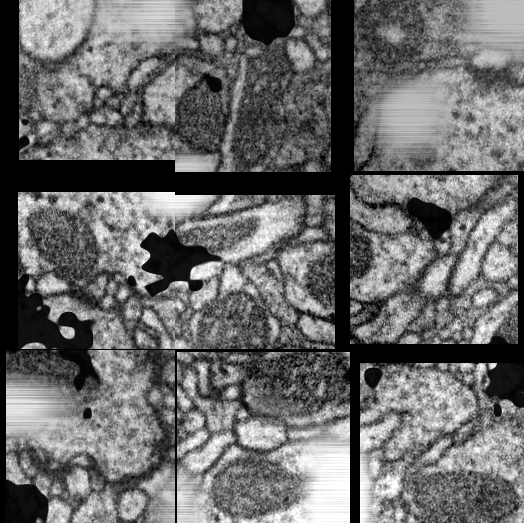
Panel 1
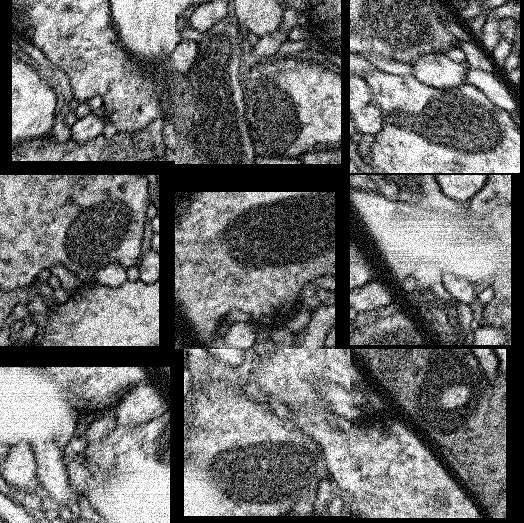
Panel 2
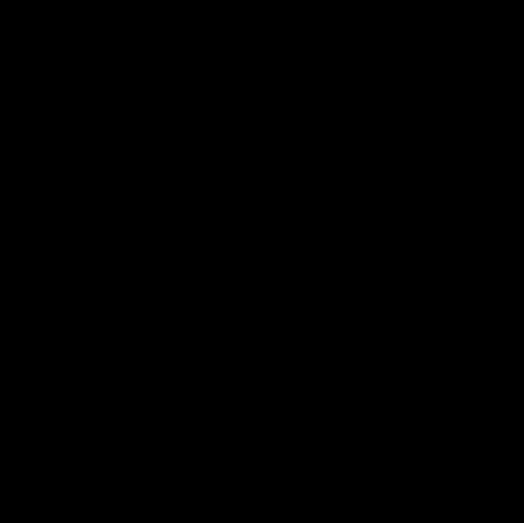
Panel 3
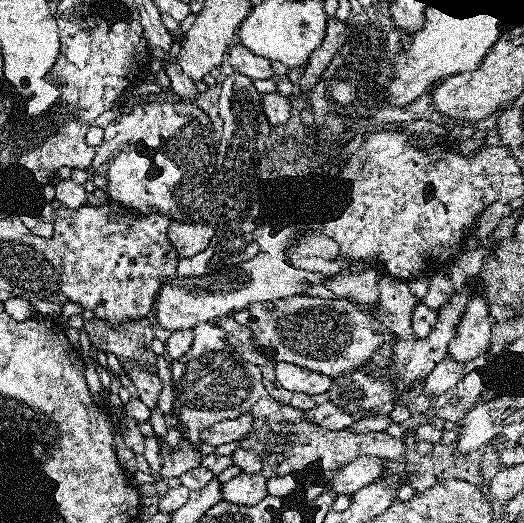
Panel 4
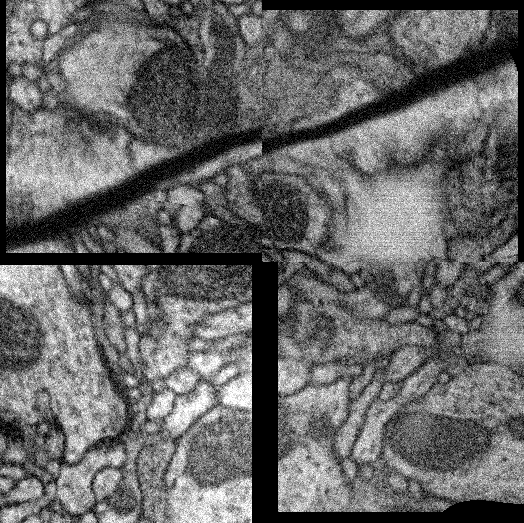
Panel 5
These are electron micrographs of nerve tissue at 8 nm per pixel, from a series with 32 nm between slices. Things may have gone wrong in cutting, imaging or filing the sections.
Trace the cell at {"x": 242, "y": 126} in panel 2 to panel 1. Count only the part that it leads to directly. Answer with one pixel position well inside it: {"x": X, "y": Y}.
{"x": 256, "y": 127}

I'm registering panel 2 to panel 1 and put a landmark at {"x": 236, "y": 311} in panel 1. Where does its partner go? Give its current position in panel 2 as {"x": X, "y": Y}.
{"x": 423, "y": 304}

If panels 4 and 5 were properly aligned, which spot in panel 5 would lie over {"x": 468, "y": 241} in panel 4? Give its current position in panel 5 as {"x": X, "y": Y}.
{"x": 434, "y": 149}

